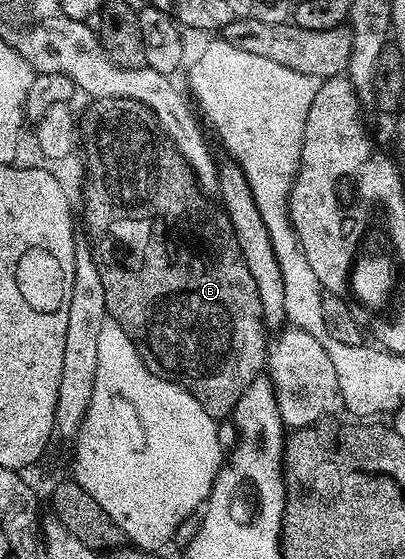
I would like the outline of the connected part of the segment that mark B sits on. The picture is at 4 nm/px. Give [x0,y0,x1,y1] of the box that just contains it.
[79,98,267,422]

